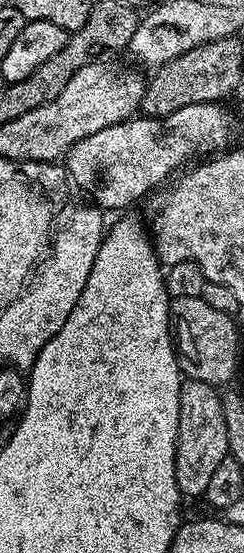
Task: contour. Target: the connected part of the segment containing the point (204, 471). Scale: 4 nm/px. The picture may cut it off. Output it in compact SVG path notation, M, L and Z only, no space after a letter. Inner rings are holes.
M184 379L179 386L179 429L177 430L177 486L184 497L199 496L206 493L209 482L217 466L225 457L227 439L225 438L225 414L223 397L216 385L200 380Z

